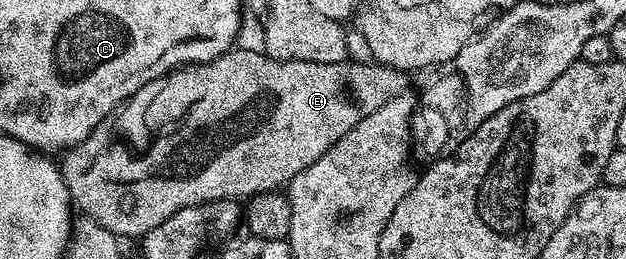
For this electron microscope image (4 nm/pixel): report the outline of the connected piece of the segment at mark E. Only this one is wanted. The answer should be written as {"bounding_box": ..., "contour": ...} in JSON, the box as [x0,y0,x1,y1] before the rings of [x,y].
{"bounding_box":[59,48,409,239],"contour":[[[232,48],[228,53],[219,55],[215,59],[210,60],[213,67],[209,67],[211,75],[211,85],[207,91],[207,101],[205,97],[195,101],[195,109],[185,113],[185,115],[175,115],[175,113],[167,113],[167,107],[159,107],[155,109],[153,105],[151,109],[151,125],[153,125],[153,143],[151,147],[141,145],[141,149],[147,153],[145,157],[129,157],[123,149],[119,149],[115,143],[111,143],[111,137],[107,135],[107,122],[99,123],[99,127],[95,127],[91,131],[91,135],[87,139],[83,139],[83,143],[74,145],[72,149],[64,150],[62,161],[59,161],[61,178],[65,180],[65,186],[69,192],[69,200],[74,206],[81,208],[80,212],[87,215],[91,219],[95,219],[103,227],[107,227],[107,231],[117,234],[118,238],[134,237],[140,239],[146,233],[150,233],[155,227],[159,227],[159,223],[163,223],[167,219],[171,219],[171,215],[175,215],[179,211],[183,211],[192,205],[208,205],[215,201],[237,201],[238,199],[248,199],[254,197],[256,193],[266,195],[272,194],[280,187],[288,186],[291,179],[295,179],[295,175],[299,175],[299,171],[303,171],[307,167],[311,167],[311,163],[315,163],[324,155],[330,147],[336,143],[340,137],[347,135],[347,131],[351,131],[351,127],[355,127],[355,123],[359,123],[367,115],[371,115],[371,111],[377,111],[379,107],[383,107],[383,103],[387,103],[387,99],[393,99],[395,95],[406,92],[409,86],[408,72],[403,69],[393,69],[390,65],[379,65],[376,63],[362,63],[352,59],[346,59],[339,63],[307,63],[306,61],[276,61],[270,57],[268,53],[256,53],[255,51],[243,51],[239,48]]]}

